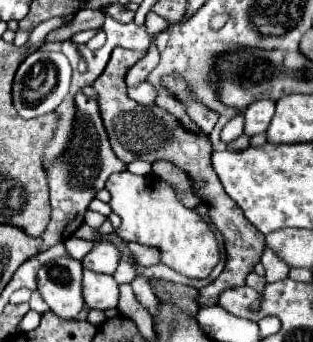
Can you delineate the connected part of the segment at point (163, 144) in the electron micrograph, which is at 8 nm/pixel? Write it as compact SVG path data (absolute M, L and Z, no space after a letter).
M114 48L106 70L100 74L98 80L94 80L92 86L100 94L98 104L100 104L102 120L104 120L104 126L106 126L106 132L108 132L108 138L110 138L110 144L112 144L116 156L126 164L130 164L134 158L142 158L148 162L166 158L166 160L174 162L178 168L182 168L184 172L190 174L200 198L208 204L210 218L212 218L214 226L224 234L224 244L226 244L226 254L228 254L228 264L226 264L224 272L214 282L204 286L198 296L200 306L212 306L220 298L220 292L246 284L248 272L254 268L256 262L260 262L260 256L264 250L264 236L260 232L256 232L256 228L252 228L252 224L248 224L248 220L244 220L244 212L240 212L240 208L236 208L236 202L224 192L224 186L220 184L220 178L216 176L216 172L212 170L212 164L210 164L212 146L210 146L208 136L190 134L178 124L178 120L174 116L170 116L160 106L146 108L146 106L136 104L128 96L124 76L126 76L128 68L132 64L136 64L140 58L142 58L142 54L138 54L138 52Z

